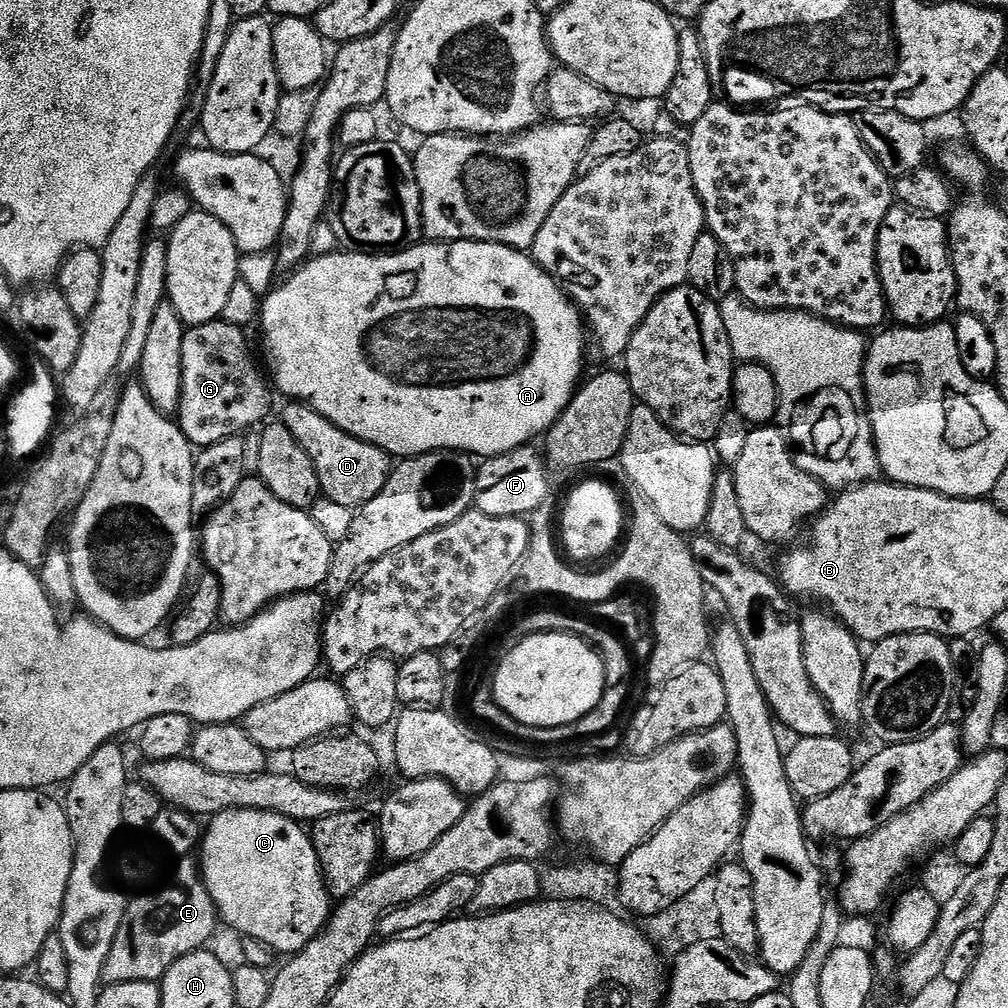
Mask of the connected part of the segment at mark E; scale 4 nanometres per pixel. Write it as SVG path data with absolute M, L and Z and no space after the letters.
M179 863L178 870L164 890L136 898L125 907L114 945L103 967L103 981L125 984L134 981L161 981L175 962L203 949L218 925L218 913L213 896L204 882L203 873L196 865Z

